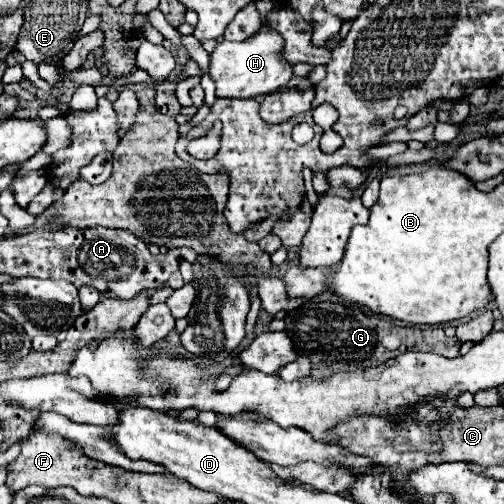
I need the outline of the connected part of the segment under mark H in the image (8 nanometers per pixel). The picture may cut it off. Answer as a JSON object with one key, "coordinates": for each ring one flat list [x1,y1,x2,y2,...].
{"coordinates":[[261,28,259,34,245,42,221,42,211,52,209,76,215,82,219,98,257,98,271,94,289,82,291,64,277,56,283,48,283,38,273,28]]}

